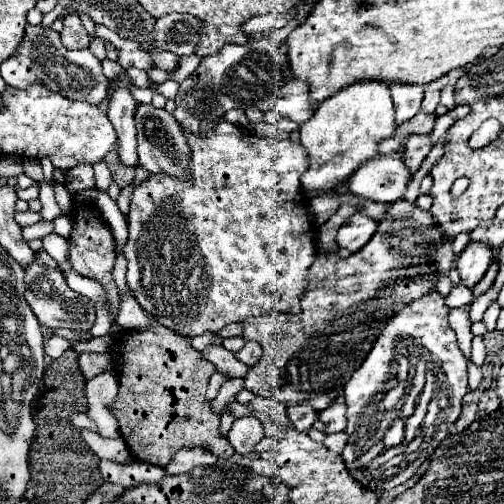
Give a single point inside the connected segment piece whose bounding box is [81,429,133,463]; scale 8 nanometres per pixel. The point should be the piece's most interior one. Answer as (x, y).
(115, 450)

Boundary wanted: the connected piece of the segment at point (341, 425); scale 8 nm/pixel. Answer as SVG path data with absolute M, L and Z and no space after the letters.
M335 399L327 409L319 411L319 419L327 425L327 431L325 433L337 433L337 431L343 431L345 429L345 423L347 423L347 403L343 399Z

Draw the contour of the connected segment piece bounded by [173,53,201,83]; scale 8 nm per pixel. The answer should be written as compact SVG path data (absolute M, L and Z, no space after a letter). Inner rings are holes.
M197 53L187 55L187 57L181 57L181 59L179 59L179 67L177 67L177 71L173 73L173 79L175 79L177 83L181 83L183 79L187 79L187 75L191 75L191 73L195 71L195 67L199 65L199 61L201 61L201 57L199 57Z

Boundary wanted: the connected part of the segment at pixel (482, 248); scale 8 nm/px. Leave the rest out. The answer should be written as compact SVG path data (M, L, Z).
M469 243L457 259L457 271L461 275L463 285L473 289L481 281L481 277L485 275L485 271L489 269L491 263L493 263L493 259L491 259L489 245Z

